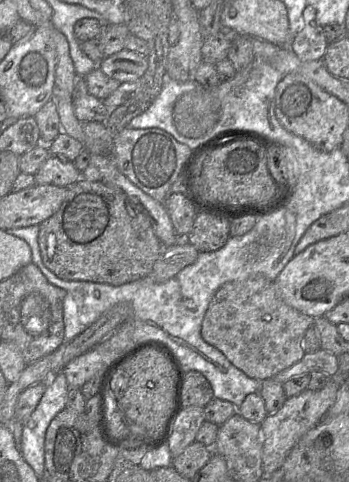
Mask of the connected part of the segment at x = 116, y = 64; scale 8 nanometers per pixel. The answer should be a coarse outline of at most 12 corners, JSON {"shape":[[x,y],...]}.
{"shape":[[123,49],[97,66],[124,83],[143,77],[145,56]]}

